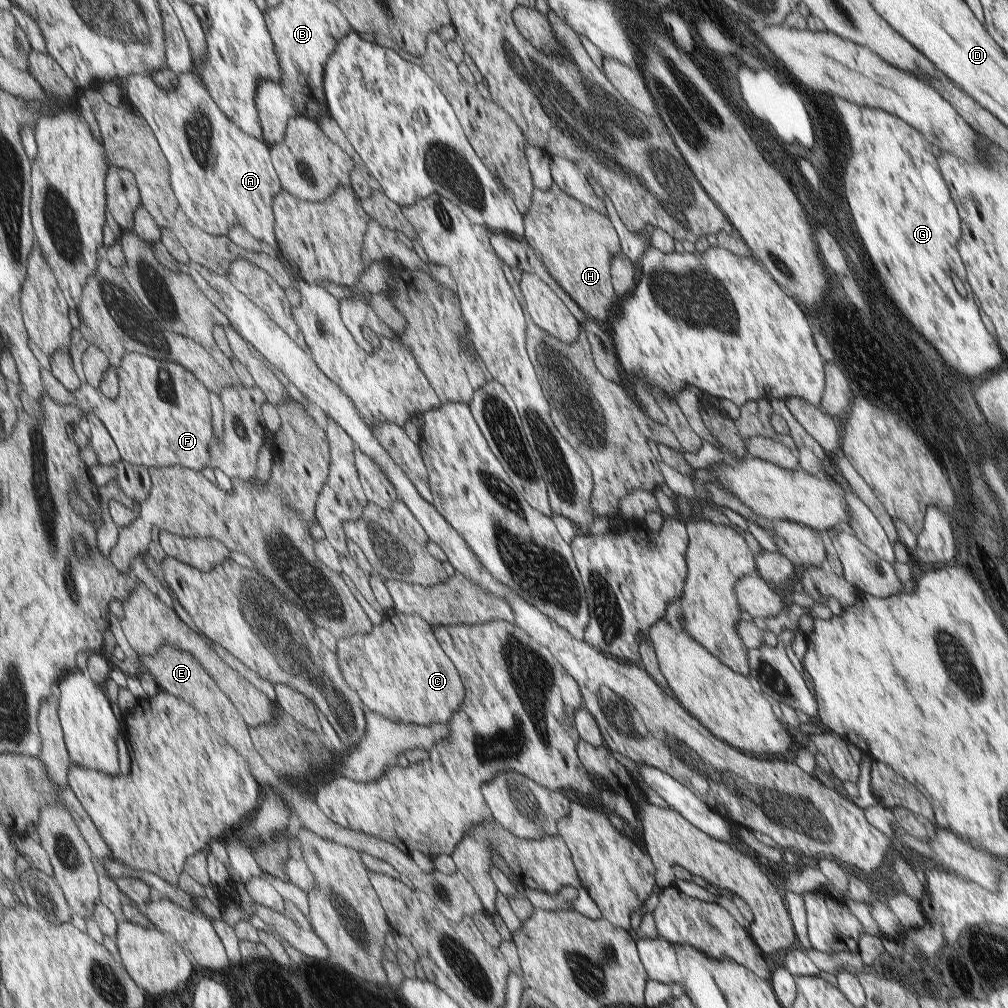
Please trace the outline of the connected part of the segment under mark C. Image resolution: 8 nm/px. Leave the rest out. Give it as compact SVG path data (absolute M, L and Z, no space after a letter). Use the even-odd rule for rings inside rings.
M394 611L368 634L339 640L337 654L348 683L376 714L394 722L445 725L464 706L465 688L454 663L421 616Z

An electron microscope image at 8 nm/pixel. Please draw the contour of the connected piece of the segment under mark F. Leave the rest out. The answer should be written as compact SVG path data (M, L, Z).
M132 351L124 356L120 367L120 394L116 399L105 396L101 391L102 404L93 412L106 424L120 450L120 456L130 464L146 468L186 468L204 470L211 465L211 446L216 440L214 394L192 370L178 362L158 360Z

